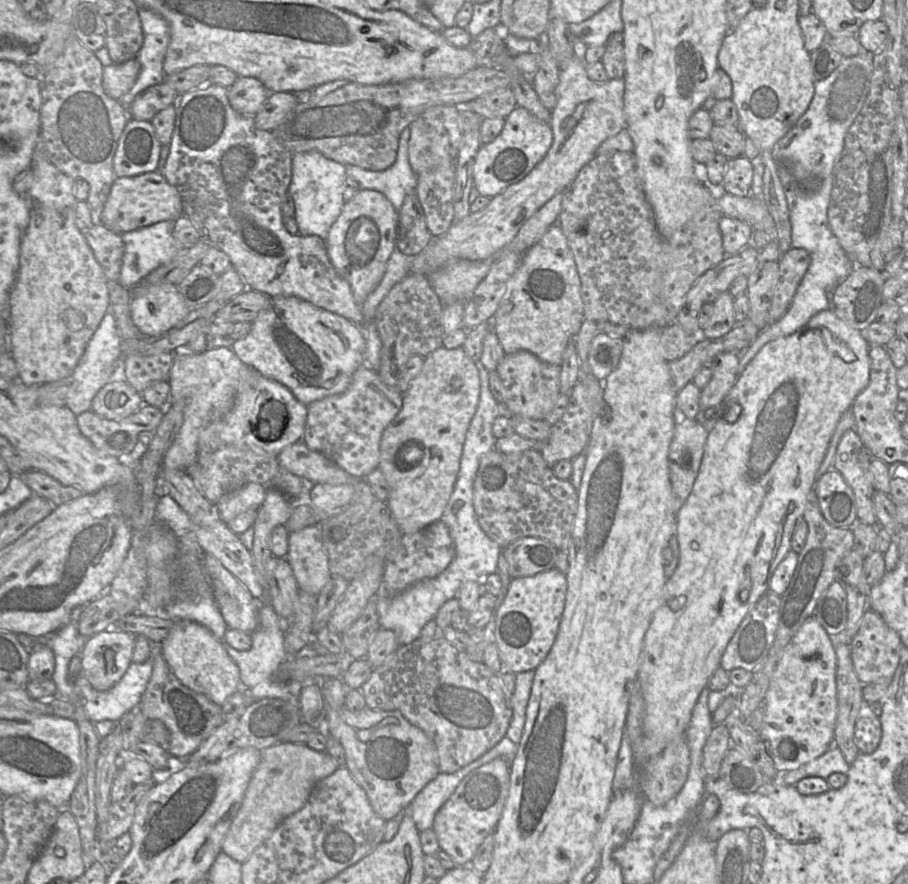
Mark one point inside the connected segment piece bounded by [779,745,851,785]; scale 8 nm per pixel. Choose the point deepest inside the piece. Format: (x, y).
(832, 761)

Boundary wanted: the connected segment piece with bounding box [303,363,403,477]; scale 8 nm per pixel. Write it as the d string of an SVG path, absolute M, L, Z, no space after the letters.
M363 363L354 372L345 391L306 405L304 442L349 474L366 476L379 466L382 433L400 411L402 403L399 389L385 384L374 370Z

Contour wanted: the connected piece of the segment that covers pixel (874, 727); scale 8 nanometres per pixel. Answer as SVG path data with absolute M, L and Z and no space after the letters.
M864 700L856 720L854 732L859 752L863 754L873 753L879 746L881 737L881 722L869 708L868 702Z

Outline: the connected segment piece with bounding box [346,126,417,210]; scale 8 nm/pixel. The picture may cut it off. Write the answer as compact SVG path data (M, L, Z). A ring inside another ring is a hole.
M409 126L399 137L398 153L394 164L384 171L363 169L355 165L346 165L348 178L358 182L362 190L375 190L382 193L399 210L405 197L416 193L417 176L409 161Z

